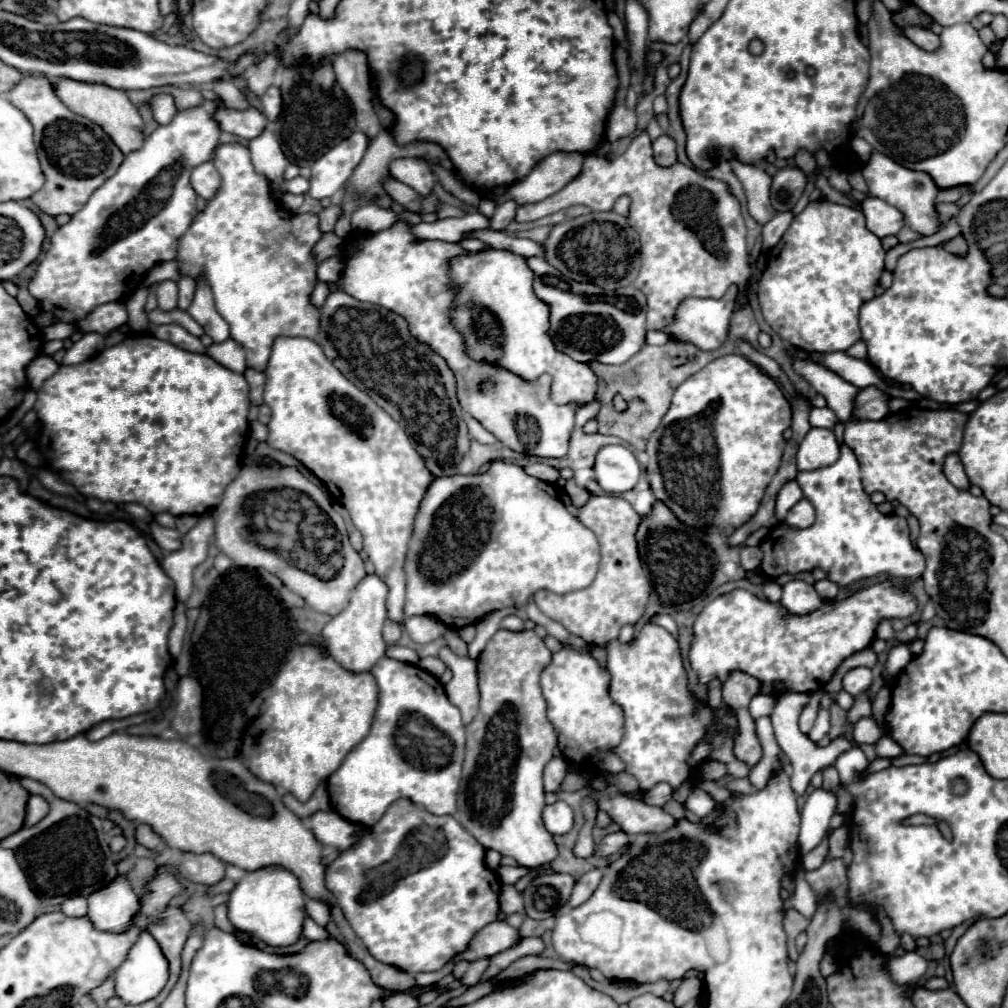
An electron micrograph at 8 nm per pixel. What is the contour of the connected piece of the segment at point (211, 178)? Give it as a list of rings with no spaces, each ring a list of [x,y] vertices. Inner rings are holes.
[[[210,161],[194,167],[192,175],[190,175],[190,181],[192,181],[194,191],[206,201],[212,199],[212,195],[216,193],[216,187],[220,187],[220,175],[216,175],[216,169]]]

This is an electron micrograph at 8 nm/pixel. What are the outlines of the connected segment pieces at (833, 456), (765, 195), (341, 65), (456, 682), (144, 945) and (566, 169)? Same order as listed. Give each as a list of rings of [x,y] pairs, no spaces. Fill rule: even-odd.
[[[810,429],[798,447],[798,469],[812,471],[832,465],[840,457],[840,445],[830,429]]]
[[[732,159],[730,165],[732,165],[732,171],[736,173],[736,177],[744,185],[744,191],[746,191],[746,197],[748,197],[750,215],[758,223],[764,225],[766,221],[770,221],[776,215],[774,207],[770,205],[770,183],[772,183],[772,177],[764,169],[756,167],[756,165],[742,163],[738,159]]]
[[[348,49],[344,53],[338,53],[334,59],[334,71],[336,71],[336,81],[344,87],[346,95],[352,99],[352,105],[356,109],[358,129],[362,129],[372,139],[382,129],[382,123],[372,107],[366,53],[358,49]]]
[[[450,647],[440,649],[440,659],[452,669],[454,677],[450,683],[446,683],[446,695],[448,699],[460,709],[464,723],[472,721],[472,715],[476,715],[476,707],[480,701],[478,683],[476,683],[476,661],[458,657],[450,651]]]
[[[140,929],[140,935],[138,935],[136,943],[130,947],[124,963],[116,971],[116,995],[124,1003],[130,1003],[130,1005],[138,1005],[138,1003],[150,1001],[162,991],[162,987],[168,981],[168,975],[170,975],[168,959],[164,957],[158,941],[150,935],[148,929]]]
[[[556,151],[556,153],[548,155],[548,157],[544,157],[544,159],[530,171],[530,175],[528,175],[526,179],[514,183],[504,197],[496,199],[496,203],[498,203],[498,201],[504,201],[504,199],[514,199],[516,203],[538,203],[538,201],[544,201],[546,197],[550,197],[550,195],[554,195],[556,191],[560,191],[566,183],[570,183],[570,181],[580,173],[582,163],[584,163],[584,153],[564,153],[564,151]]]

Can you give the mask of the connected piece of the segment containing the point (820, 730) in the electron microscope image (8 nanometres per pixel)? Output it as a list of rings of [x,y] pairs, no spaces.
[[[826,695],[826,697],[822,699],[822,703],[820,703],[818,719],[816,719],[812,731],[808,733],[808,737],[810,737],[812,741],[820,741],[820,739],[830,731],[830,713],[828,713],[828,705],[830,705],[830,703],[832,703],[832,697],[830,697],[830,695]]]

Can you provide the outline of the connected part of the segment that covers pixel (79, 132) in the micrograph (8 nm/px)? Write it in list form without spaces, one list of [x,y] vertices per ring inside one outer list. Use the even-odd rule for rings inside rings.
[[[26,75],[12,91],[6,93],[6,99],[18,107],[34,127],[36,153],[46,175],[46,183],[30,197],[32,203],[48,215],[74,215],[80,207],[84,207],[90,195],[118,171],[124,161],[122,151],[100,125],[70,113],[70,109],[56,99],[46,75]]]

